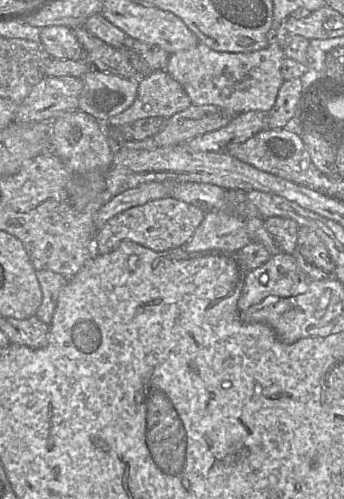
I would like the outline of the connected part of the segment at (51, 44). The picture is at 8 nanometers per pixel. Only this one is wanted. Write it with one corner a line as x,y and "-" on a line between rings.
65,26
41,28
40,39
45,50
54,59
82,61
84,58
84,50
72,28

